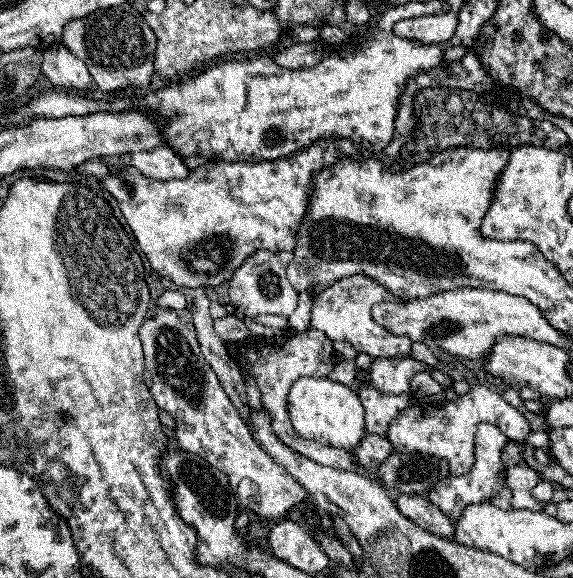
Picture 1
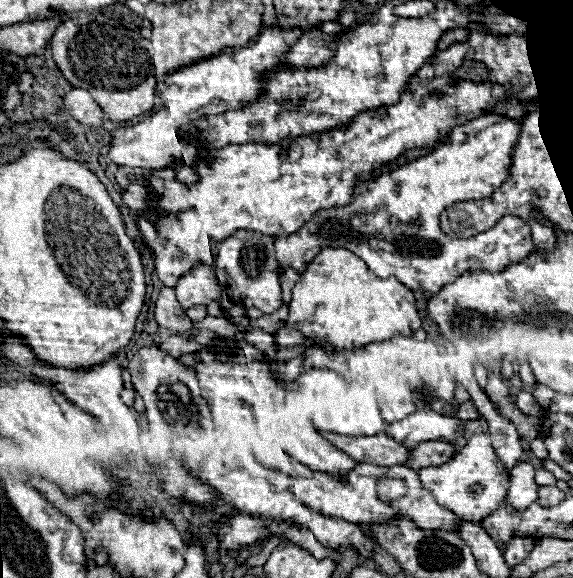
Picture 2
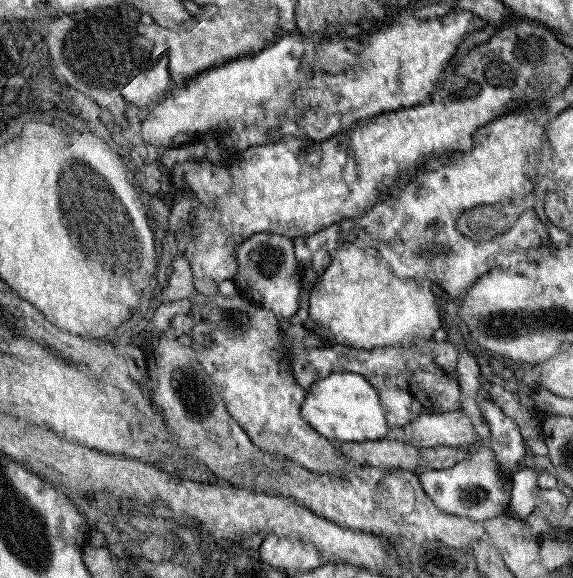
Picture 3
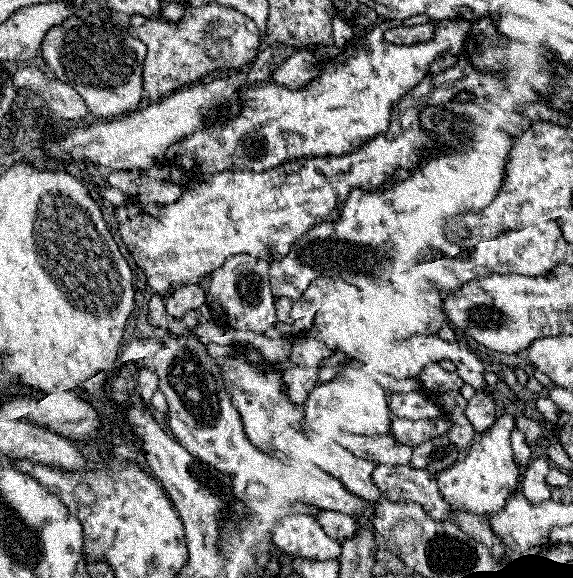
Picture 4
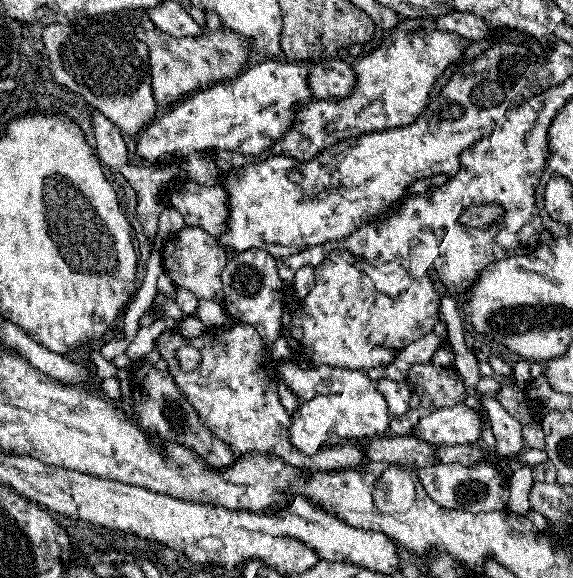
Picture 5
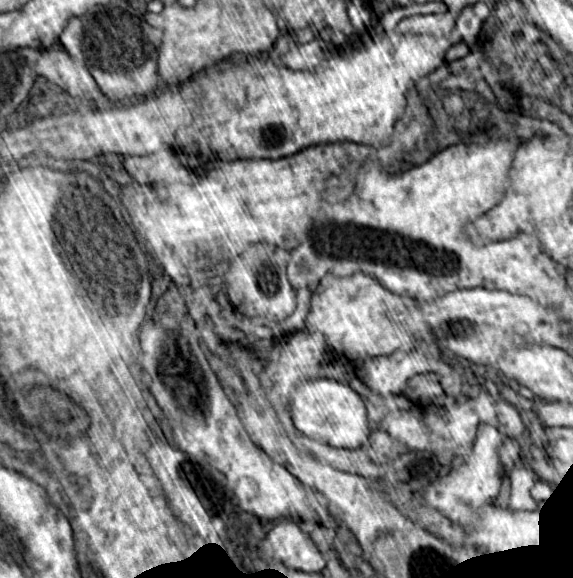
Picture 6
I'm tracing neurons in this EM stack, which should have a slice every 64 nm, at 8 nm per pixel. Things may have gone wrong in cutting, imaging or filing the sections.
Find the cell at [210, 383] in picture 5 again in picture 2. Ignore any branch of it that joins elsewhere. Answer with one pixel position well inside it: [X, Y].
[251, 423]

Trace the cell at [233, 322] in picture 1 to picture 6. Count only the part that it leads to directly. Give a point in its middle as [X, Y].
[217, 325]

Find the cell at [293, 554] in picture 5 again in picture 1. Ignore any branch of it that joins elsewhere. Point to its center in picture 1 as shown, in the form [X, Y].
[289, 543]

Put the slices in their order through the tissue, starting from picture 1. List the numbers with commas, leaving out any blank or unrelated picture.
1, 6, 4, 2, 3, 5

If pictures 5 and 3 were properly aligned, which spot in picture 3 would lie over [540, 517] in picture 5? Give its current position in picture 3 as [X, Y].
[541, 522]

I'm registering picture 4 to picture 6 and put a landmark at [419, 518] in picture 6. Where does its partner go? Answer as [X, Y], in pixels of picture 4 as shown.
[436, 505]

